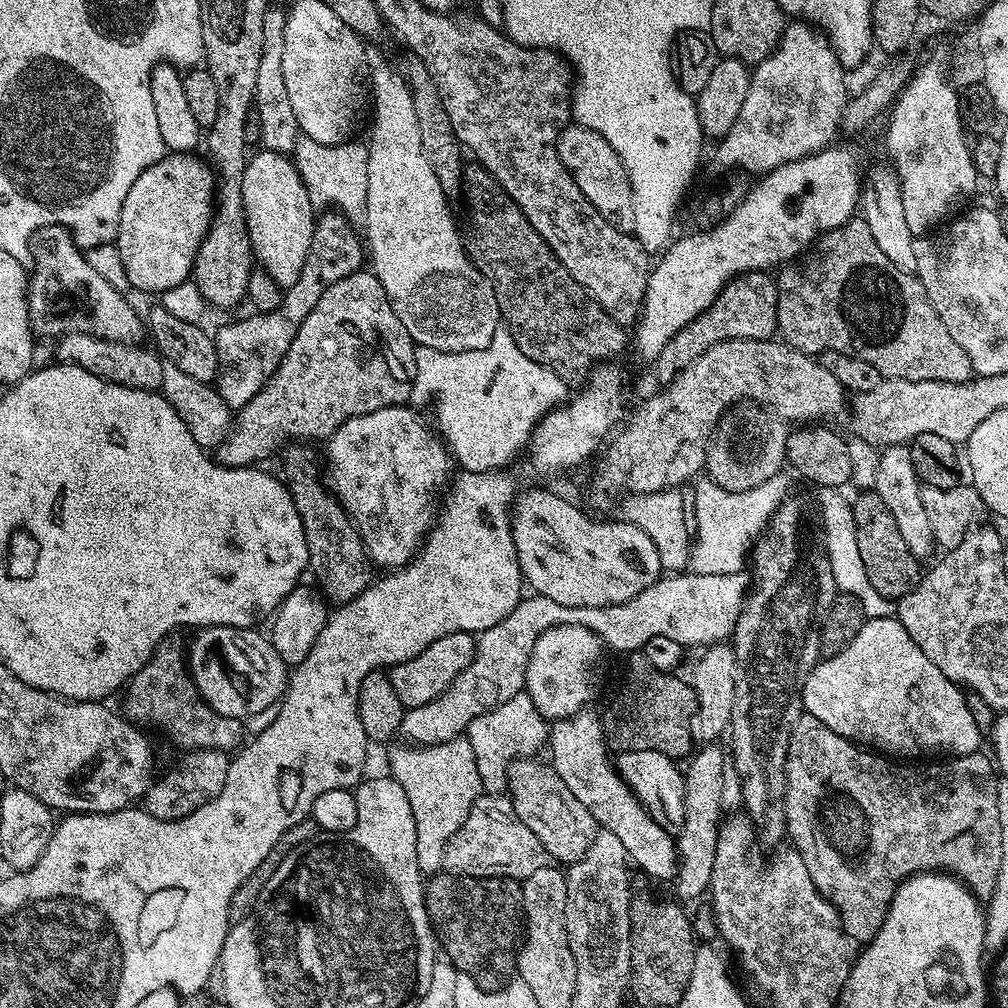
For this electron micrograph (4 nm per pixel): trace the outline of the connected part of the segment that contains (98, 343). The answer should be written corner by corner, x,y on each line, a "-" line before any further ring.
67,332
55,341
55,359
61,364
73,364
90,370
98,378
106,382
114,382
118,386
130,386
134,390
150,390
160,392
164,387
164,365
159,352
151,347
140,348
139,343
119,344
113,340
103,340
81,332

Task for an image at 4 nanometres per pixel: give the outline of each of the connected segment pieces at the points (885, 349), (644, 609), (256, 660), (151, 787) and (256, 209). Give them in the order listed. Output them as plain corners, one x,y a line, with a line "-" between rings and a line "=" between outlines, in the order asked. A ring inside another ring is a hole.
863,218
847,220
842,226
824,233
807,252
783,265
775,277
775,282
776,289
778,290
778,318
776,319
776,327
784,343
790,345
792,348
797,348
799,352
807,352
809,354
819,354
822,352
850,354
854,358
862,358
862,362
870,362
880,371
881,377
890,380
966,382
973,379
974,373
970,366
970,358
966,358
966,350
962,350
962,346
958,346
958,342
954,342
954,338
950,338
950,330
946,330
946,322
942,322
942,318
938,318
938,310
934,310
934,306
926,294
926,286
922,286
920,277
902,270
898,266
894,266
894,262
890,262
890,258
886,258
886,254
882,254
878,242
874,242
874,237
870,234
870,226
866,226
=
747,571
731,572
718,576
710,574
698,576
695,574
664,574
655,580
642,594
630,598
621,604
611,604
605,608
571,608
557,604
553,599
535,594
523,597
518,606
514,608
498,625
479,633
476,641
476,652
470,664
454,678
454,682
443,691
438,698
434,698
424,706
409,708
405,711
400,723
399,735
405,737
409,743
424,747
426,745
441,744
444,741
457,739
463,735
468,724
474,718
481,716
502,702
508,701
514,694
523,691
528,662
541,634
554,625
567,623
570,626
586,627
600,639
600,642
623,654
636,654
644,649
650,638
674,638
674,642
691,646
711,646
727,641
732,635
734,626
744,609
744,601
750,591
750,576
=
211,625
201,629
199,631
201,633
193,640
192,644
190,642
190,645
187,647
186,663
189,668
189,675
195,682
195,686
197,690
199,690
200,696
203,697
204,701
206,701
206,703
222,717
226,717
228,719
246,720
246,717
248,716
254,716
266,711
269,707
269,710
272,707
275,707
279,701
283,699
285,692
287,692
287,683
290,679
288,665
285,663
284,659
281,658
280,654
276,652
271,639
265,633
262,635
256,631
257,629
254,628
236,628
226,627
224,625
=
197,748
185,751
181,756
184,757
161,780
159,777
148,785
148,791
142,797
144,811
149,812
154,818
163,820
186,818
186,814
194,814
194,810
218,798
218,794
222,794
222,786
226,786
226,774
230,763
228,752
=
260,150
253,160
251,157
245,163
242,202
253,257
279,288
287,290
298,282
302,266
306,266
306,254
310,250
314,227
314,205
310,202
295,163
285,153

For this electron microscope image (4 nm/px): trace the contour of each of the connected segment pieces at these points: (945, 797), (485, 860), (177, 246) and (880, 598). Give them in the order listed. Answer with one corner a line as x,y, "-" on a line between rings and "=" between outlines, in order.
801,714
798,718
798,722
792,728
786,762
786,798
784,799
786,836
791,847
795,848
802,858
802,862
806,862
806,870
810,870
810,878
814,880
816,889
835,906
842,930
851,940
867,942
876,937
886,918
896,889
913,874
922,872
951,874
962,881
975,894
977,900
981,902
991,900
998,882
998,870
1002,866
1002,822
998,822
998,776
994,771
994,760
991,755
984,755
983,751
972,752
968,756
944,758
939,762
924,762
921,763
924,764
921,768
915,768
912,765
915,763
897,762
895,759
877,754
875,751
834,734
834,730
822,726
818,718
807,714
=
481,794
470,814
466,814
466,822
462,822
450,842
446,842
443,867
459,876
505,876
522,882
534,874
534,870
542,870
552,863
546,846
542,846
530,826
518,818
507,795
=
172,152
171,154
165,154
158,162
154,162
154,166
142,170
142,174
138,174
138,178
134,181
134,186
130,186
130,194
126,194
126,202
122,202
122,218
120,219
118,234
114,241
118,254
122,254
122,266
126,270
128,283
133,289
137,288
140,292
157,292
157,294
163,294
171,290
174,286
184,284
187,281
187,276
189,279
193,275
196,255
200,250
200,244
204,241
208,227
212,225
214,201
217,191
218,177
211,163
204,158
199,160
196,154
192,152
=
826,488
820,495
820,516
824,519
823,543
826,545
830,570
834,574
837,589
845,596
853,596
864,607
865,617
891,616
896,611
897,601
888,600
878,590
870,578
866,578
866,566
862,566
862,554
858,554
858,538
856,537
856,523
849,497
844,497
835,488

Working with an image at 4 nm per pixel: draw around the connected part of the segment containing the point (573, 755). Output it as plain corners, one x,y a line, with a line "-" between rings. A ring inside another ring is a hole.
583,710
551,725
546,745
547,751
552,751
550,766
558,778
566,782
566,790
570,790
570,794
574,794
574,798
590,810
597,825
622,842
624,852
635,867
637,864
646,875
656,880
671,881
678,863
673,833
667,832
669,829
641,804
640,799
629,790
627,782
620,777
610,759
610,749
604,742
601,717
590,711

